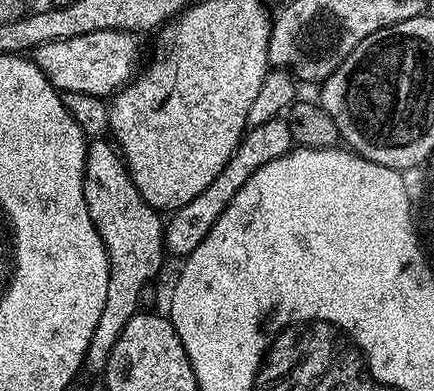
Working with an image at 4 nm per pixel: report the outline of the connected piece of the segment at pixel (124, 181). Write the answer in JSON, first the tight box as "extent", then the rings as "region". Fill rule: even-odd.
{"extent":[84,137,166,372],"region":[[[107,137],[88,142],[84,161],[84,195],[90,220],[108,253],[106,304],[102,316],[98,316],[98,328],[94,328],[94,336],[90,336],[86,355],[87,369],[100,372],[108,362],[118,336],[122,336],[122,328],[126,328],[128,321],[141,309],[140,297],[144,289],[151,284],[152,277],[166,259],[165,219],[161,211],[142,200],[119,149]]]}

